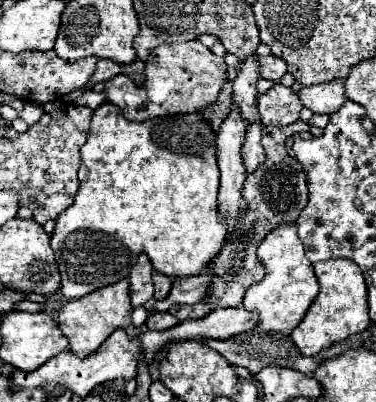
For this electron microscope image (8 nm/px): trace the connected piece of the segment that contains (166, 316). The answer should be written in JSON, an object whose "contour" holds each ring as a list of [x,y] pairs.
{"contour":[[[152,312],[146,320],[146,328],[150,328],[150,330],[168,330],[176,324],[178,324],[178,320],[170,312]]]}

